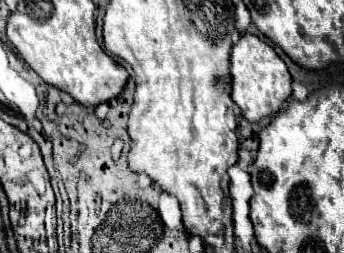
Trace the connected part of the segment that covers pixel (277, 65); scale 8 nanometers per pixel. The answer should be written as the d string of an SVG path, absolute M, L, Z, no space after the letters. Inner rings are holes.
M244 34L234 44L230 60L232 60L232 66L230 66L232 100L238 104L238 108L242 110L242 116L248 122L258 122L270 114L276 114L284 106L284 102L290 98L292 94L290 72L284 60L274 52L274 48L268 42L260 40L254 34Z

